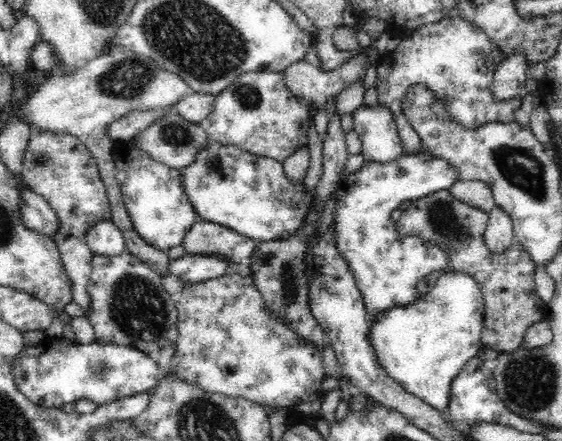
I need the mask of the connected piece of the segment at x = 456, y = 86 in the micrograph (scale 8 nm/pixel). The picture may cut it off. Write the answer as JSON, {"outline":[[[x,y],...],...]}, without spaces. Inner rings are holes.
{"outline":[[[457,17],[445,18],[426,23],[402,39],[395,51],[387,52],[377,63],[376,89],[377,102],[385,103],[392,109],[396,119],[401,150],[405,154],[421,152],[421,138],[409,125],[401,109],[402,98],[413,85],[423,85],[434,94],[447,108],[449,117],[461,128],[473,129],[487,123],[514,122],[514,112],[521,107],[521,98],[505,99],[497,102],[491,92],[496,70],[491,58],[493,43],[484,31]]]}

